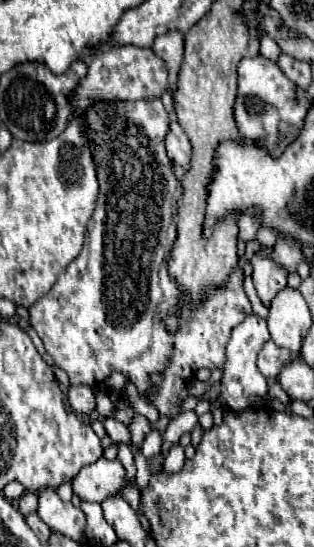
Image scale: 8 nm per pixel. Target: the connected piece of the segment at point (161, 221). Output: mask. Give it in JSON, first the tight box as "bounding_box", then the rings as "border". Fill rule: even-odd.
{"bounding_box":[30,98,252,420],"border":[[[160,98],[134,100],[134,102],[128,102],[128,100],[112,100],[112,102],[100,100],[100,102],[92,102],[82,112],[82,124],[84,124],[86,140],[92,146],[92,158],[96,162],[96,174],[98,174],[98,184],[100,184],[98,202],[96,202],[96,208],[92,212],[90,222],[88,222],[88,230],[86,230],[82,252],[78,254],[78,258],[74,258],[68,264],[66,272],[60,274],[60,278],[56,280],[56,284],[52,286],[52,290],[30,308],[30,324],[38,332],[38,336],[40,336],[42,344],[44,344],[46,352],[52,356],[54,366],[62,368],[70,376],[70,384],[72,386],[100,384],[106,378],[110,378],[110,374],[124,372],[126,378],[138,388],[138,394],[148,394],[148,402],[152,406],[156,406],[156,410],[160,412],[160,416],[172,420],[172,418],[176,418],[180,414],[180,406],[182,406],[180,392],[182,392],[182,388],[196,376],[196,372],[200,368],[212,368],[214,370],[214,368],[222,368],[224,366],[224,362],[226,362],[226,344],[228,344],[228,338],[230,338],[232,328],[236,324],[240,324],[252,312],[250,300],[246,298],[244,288],[242,288],[244,274],[242,274],[242,268],[236,268],[230,274],[230,278],[228,278],[228,282],[224,286],[214,286],[212,290],[204,292],[204,298],[202,300],[196,300],[196,302],[188,302],[188,298],[182,292],[182,288],[178,286],[178,282],[168,274],[168,254],[172,254],[172,242],[176,242],[176,202],[180,200],[180,180],[174,176],[172,160],[168,158],[168,152],[166,152],[166,146],[164,146],[164,134],[168,134],[168,112],[164,110]],[[170,314],[176,314],[180,318],[176,330],[168,330],[168,326],[166,326],[166,318]],[[152,374],[160,374],[162,376],[160,378],[160,384],[156,388],[154,388],[152,378],[150,378]]]}

